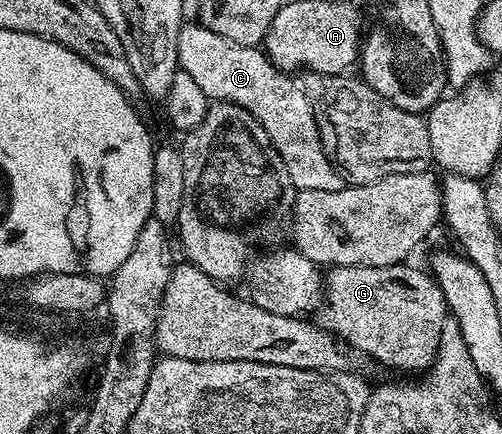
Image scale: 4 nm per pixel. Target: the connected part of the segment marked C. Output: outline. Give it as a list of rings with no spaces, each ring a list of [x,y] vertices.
[[[188,21],[178,37],[177,61],[179,70],[194,77],[209,101],[233,103],[259,121],[282,157],[282,165],[286,165],[286,173],[290,173],[292,187],[297,192],[310,189],[337,191],[345,187],[344,179],[324,152],[314,109],[303,86],[297,80],[295,83],[291,74],[279,71],[260,47],[238,45],[201,27],[199,22]]]

